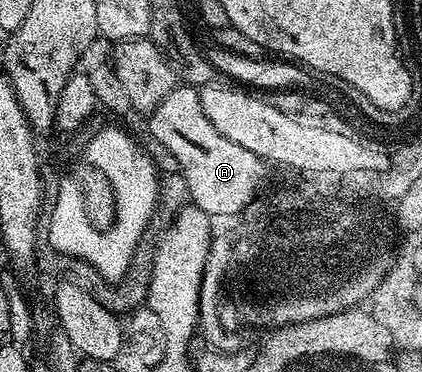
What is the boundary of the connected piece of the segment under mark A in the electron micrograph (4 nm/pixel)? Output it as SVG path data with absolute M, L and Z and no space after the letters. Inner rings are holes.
M176 84L175 89L169 91L165 99L161 99L161 103L150 113L146 121L148 131L171 152L172 159L179 164L179 169L183 172L183 181L191 192L190 200L201 211L205 211L208 217L231 219L242 214L251 205L249 203L254 199L255 192L262 187L263 180L267 177L268 162L253 155L253 151L245 151L245 147L233 143L233 139L225 139L225 135L221 135L221 131L217 131L217 127L209 123L209 115L205 115L201 107L199 89L196 86Z

